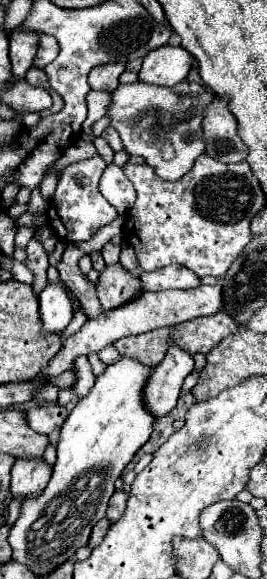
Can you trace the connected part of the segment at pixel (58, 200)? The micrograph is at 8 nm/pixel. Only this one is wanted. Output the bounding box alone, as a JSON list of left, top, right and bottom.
[47,156,117,244]

